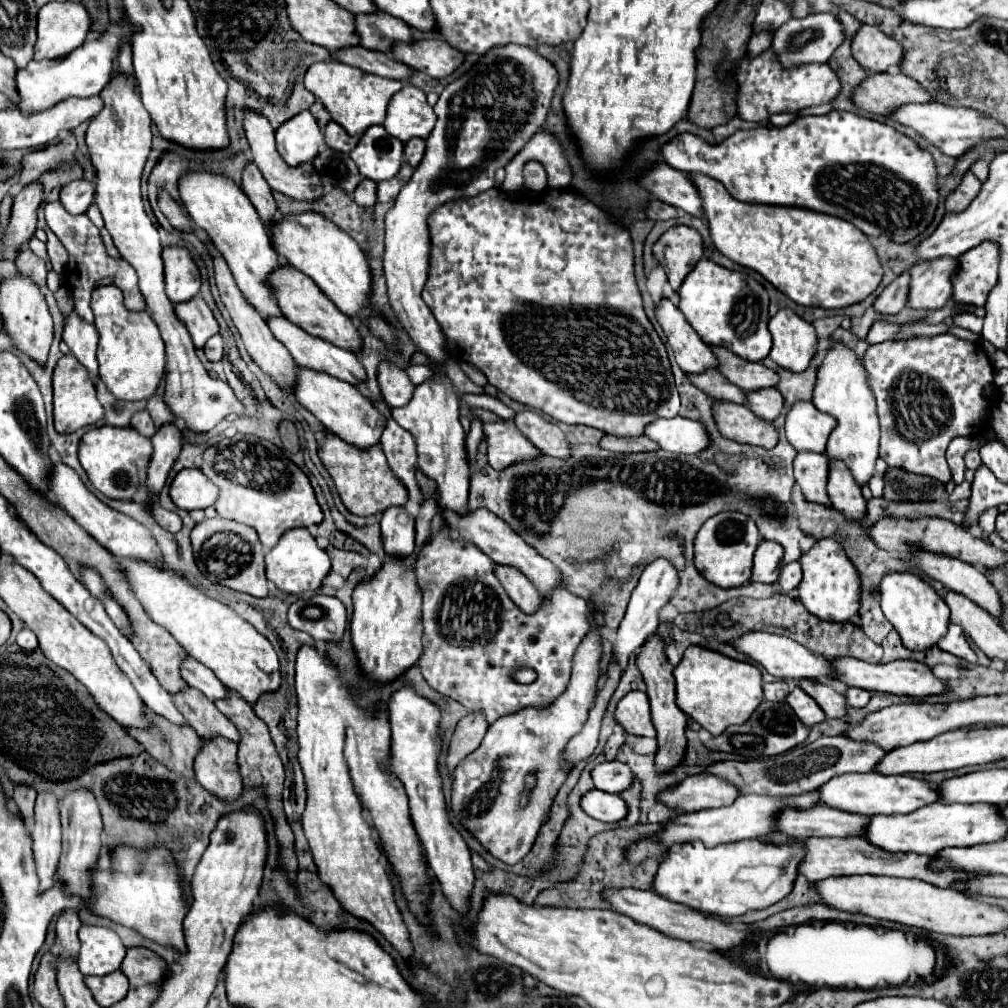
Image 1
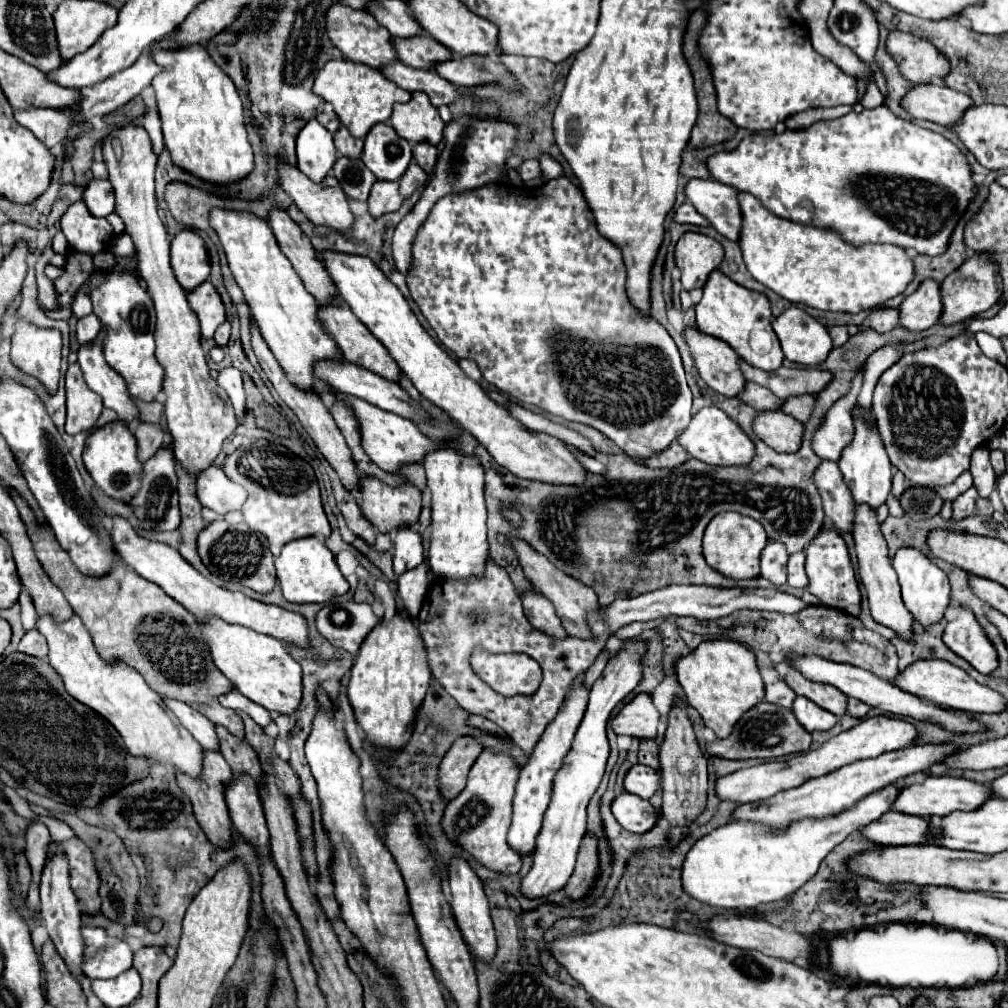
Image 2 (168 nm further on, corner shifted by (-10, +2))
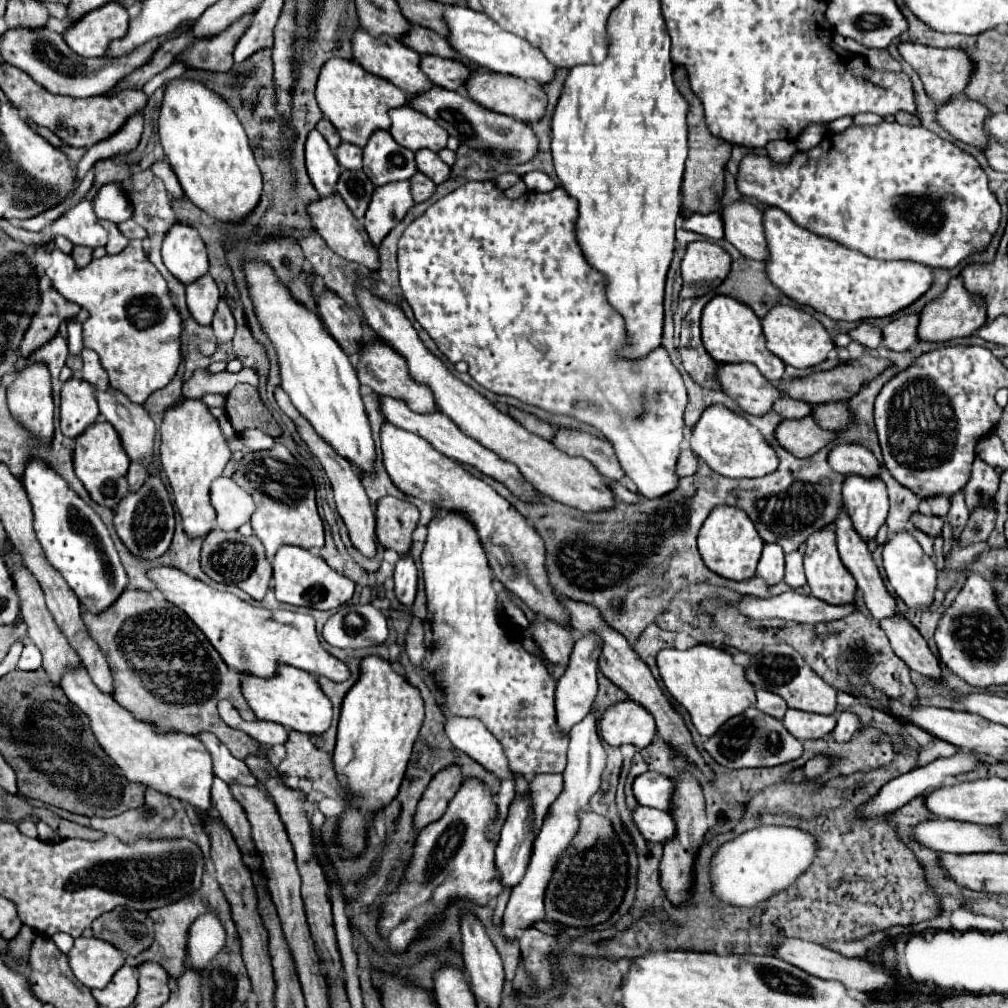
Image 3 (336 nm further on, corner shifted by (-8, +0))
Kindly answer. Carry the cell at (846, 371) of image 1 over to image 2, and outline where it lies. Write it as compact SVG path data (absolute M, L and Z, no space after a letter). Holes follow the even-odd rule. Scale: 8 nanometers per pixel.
M853 406L851 416L855 422L855 436L853 436L851 444L847 444L843 448L841 458L839 458L839 468L841 468L845 484L853 492L855 502L859 502L859 504L865 502L865 504L871 504L873 508L877 508L879 504L885 502L887 494L891 492L891 478L893 478L891 462L889 462L889 456L887 456L887 450L885 450L885 444L883 444L883 438L879 434L875 420L863 418L859 406Z

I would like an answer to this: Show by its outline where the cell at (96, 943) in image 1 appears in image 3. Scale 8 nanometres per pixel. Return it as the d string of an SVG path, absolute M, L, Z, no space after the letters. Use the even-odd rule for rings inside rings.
M83 936L75 940L73 948L67 952L67 958L75 978L89 990L105 988L113 974L125 964L123 954L115 946L109 946L99 938Z

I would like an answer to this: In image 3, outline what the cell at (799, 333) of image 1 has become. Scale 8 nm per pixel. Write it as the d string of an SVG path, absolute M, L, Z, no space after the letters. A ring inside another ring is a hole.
M773 306L767 316L761 320L767 350L775 356L779 356L785 364L795 366L795 368L809 368L815 364L821 364L827 354L835 348L831 336L827 330L821 326L819 320L815 320L811 314L807 314L801 308L793 306Z

